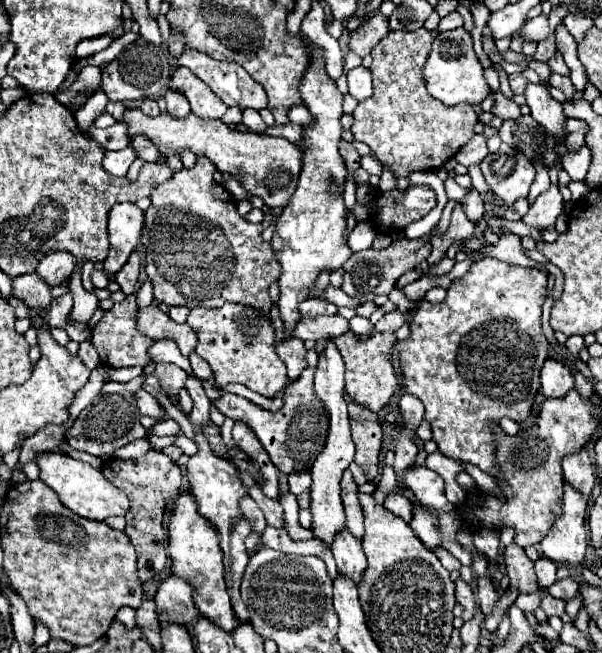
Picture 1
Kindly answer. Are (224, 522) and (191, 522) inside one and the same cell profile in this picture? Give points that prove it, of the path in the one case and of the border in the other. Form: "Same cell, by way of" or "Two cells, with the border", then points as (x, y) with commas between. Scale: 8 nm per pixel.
Two cells, with the border (188, 491), (197, 503), (198, 513), (208, 519), (218, 530), (220, 547), (223, 553), (224, 577), (231, 602)

